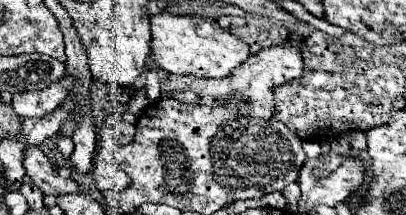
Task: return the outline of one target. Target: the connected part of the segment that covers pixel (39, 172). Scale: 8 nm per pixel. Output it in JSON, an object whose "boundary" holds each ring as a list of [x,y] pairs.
{"boundary":[[[37,146],[27,150],[23,166],[27,170],[27,176],[37,184],[37,188],[43,194],[61,196],[61,194],[79,194],[81,192],[81,186],[75,180],[59,176],[55,166]]]}

